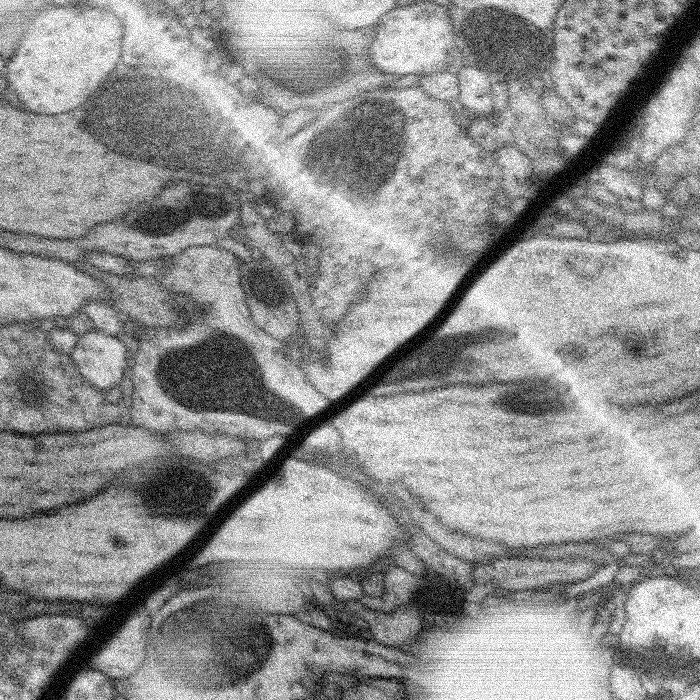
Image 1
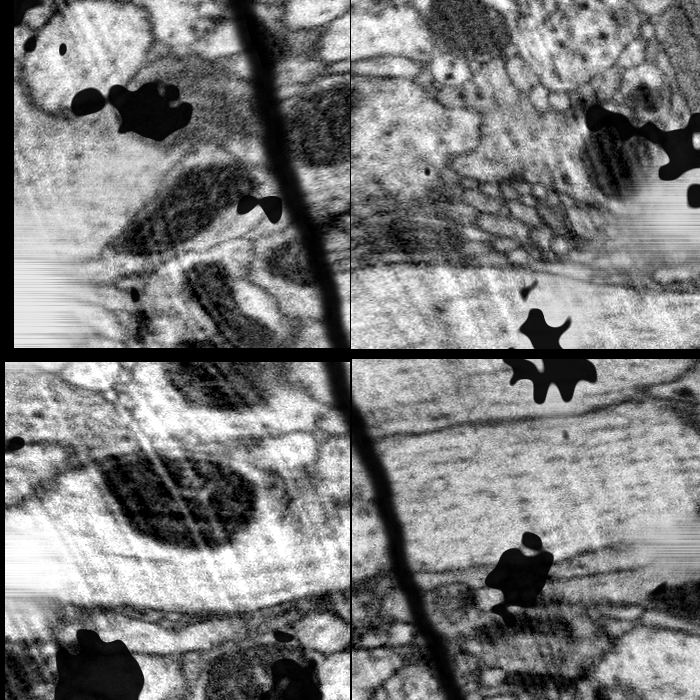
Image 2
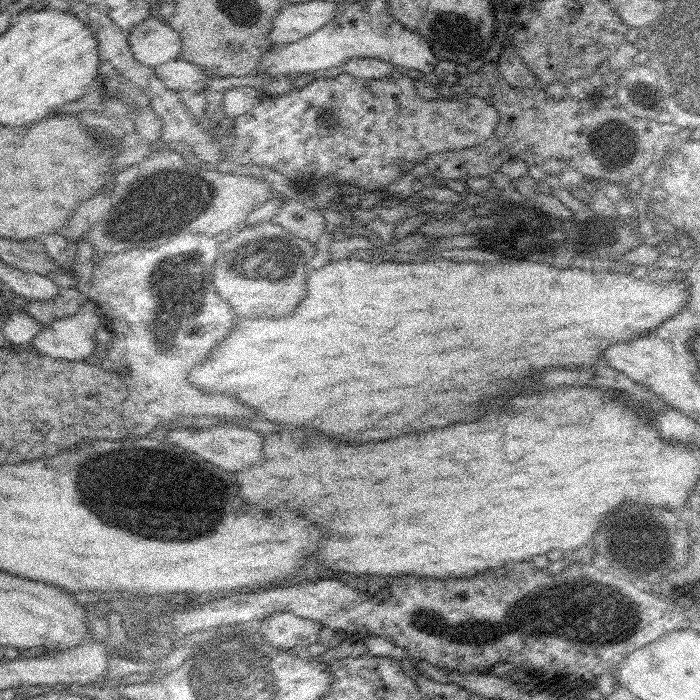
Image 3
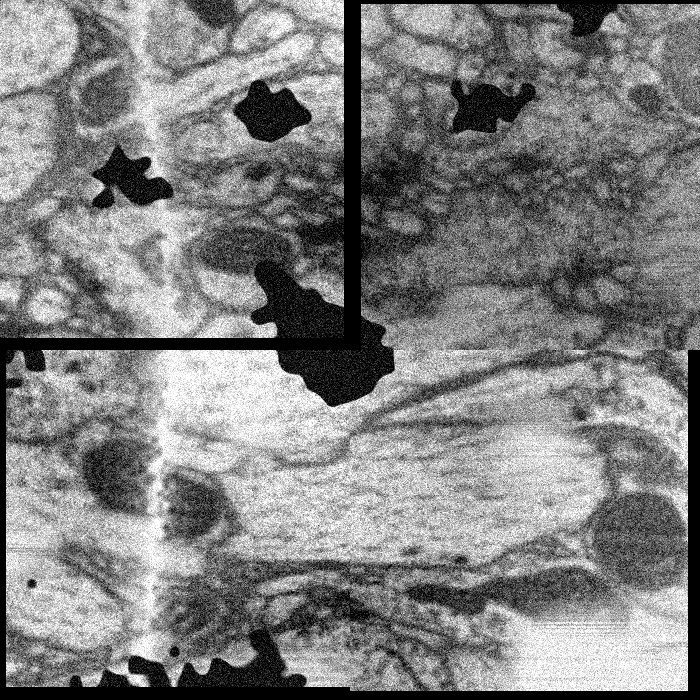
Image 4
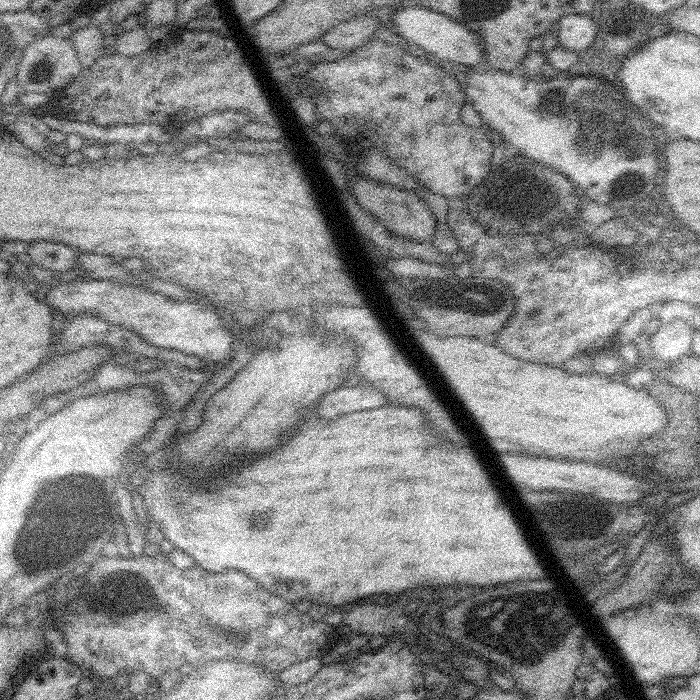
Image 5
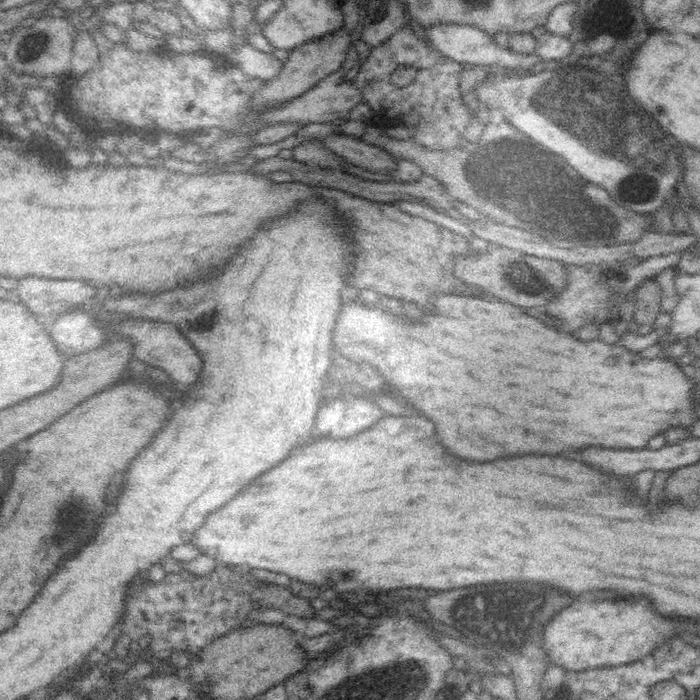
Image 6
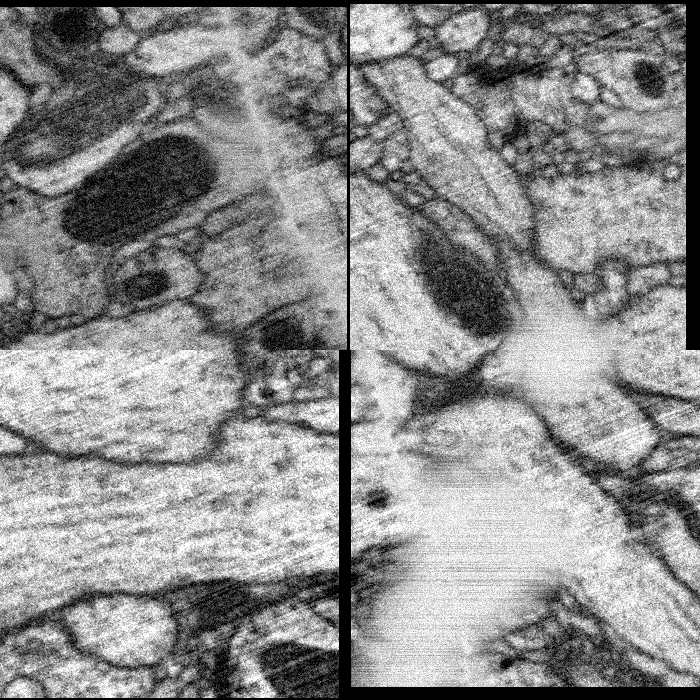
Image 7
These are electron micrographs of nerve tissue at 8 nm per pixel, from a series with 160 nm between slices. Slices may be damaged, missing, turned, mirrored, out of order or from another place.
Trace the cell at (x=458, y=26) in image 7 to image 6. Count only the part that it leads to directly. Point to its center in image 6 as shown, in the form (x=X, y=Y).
(x=203, y=3)

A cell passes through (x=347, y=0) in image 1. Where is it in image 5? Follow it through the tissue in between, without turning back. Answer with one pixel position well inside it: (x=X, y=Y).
(x=447, y=38)

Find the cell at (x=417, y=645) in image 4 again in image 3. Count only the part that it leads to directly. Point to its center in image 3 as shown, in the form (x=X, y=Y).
(x=452, y=699)

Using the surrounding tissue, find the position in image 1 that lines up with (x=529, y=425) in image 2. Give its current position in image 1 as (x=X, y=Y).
(x=510, y=399)

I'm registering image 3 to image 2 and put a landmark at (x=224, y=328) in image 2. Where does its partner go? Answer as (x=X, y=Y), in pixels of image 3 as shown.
(x=206, y=328)

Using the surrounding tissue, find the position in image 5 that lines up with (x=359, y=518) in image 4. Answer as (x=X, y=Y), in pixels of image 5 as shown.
(x=340, y=524)

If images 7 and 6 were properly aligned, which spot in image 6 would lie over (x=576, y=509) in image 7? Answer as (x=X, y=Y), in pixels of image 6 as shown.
(x=131, y=514)

